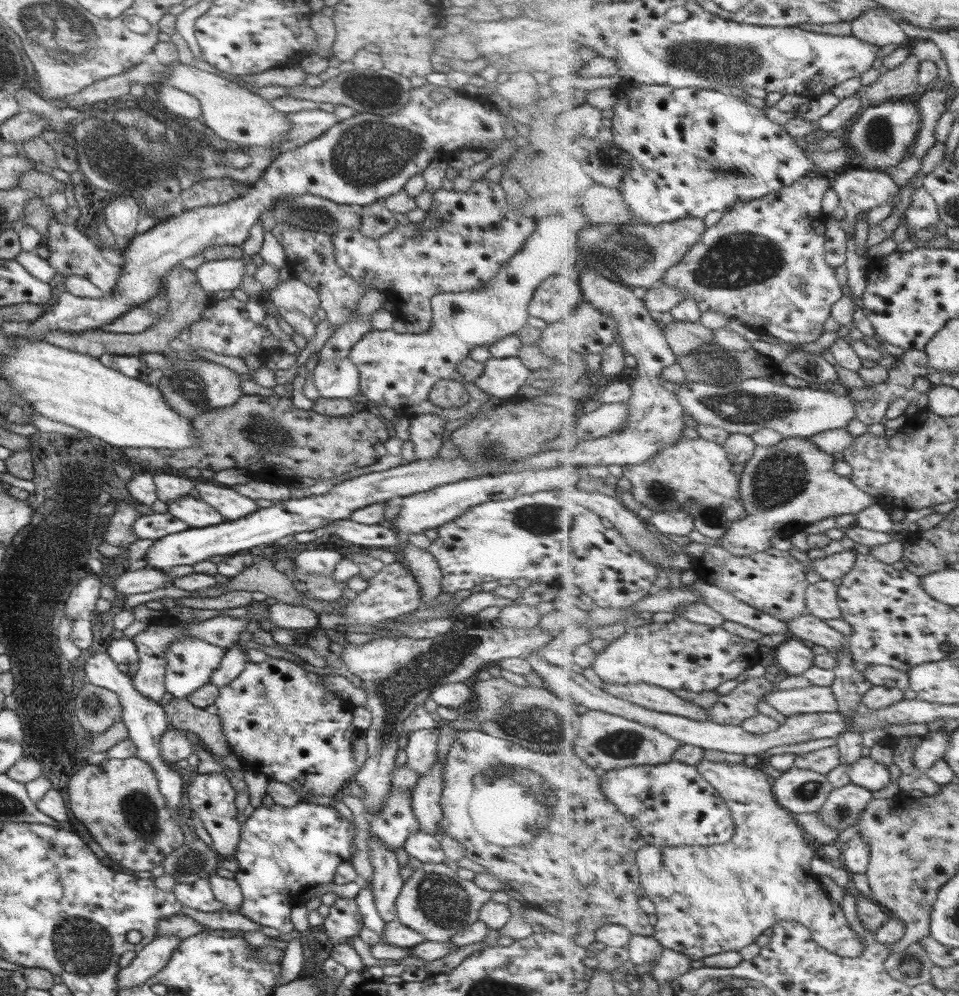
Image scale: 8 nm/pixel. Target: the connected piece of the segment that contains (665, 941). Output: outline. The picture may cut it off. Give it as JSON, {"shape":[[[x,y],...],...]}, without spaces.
{"shape":[[[705,759],[696,768],[725,798],[733,812],[736,833],[729,842],[720,845],[667,848],[648,844],[637,852],[641,888],[653,902],[658,916],[653,937],[665,949],[682,952],[692,960],[703,960],[713,954],[740,951],[755,943],[767,928],[787,919],[808,926],[813,931],[813,938],[827,950],[845,957],[861,956],[866,947],[864,940],[849,926],[840,903],[828,897],[821,887],[820,877],[812,872],[811,859],[818,854],[814,842],[796,821],[795,815],[775,800],[768,775],[744,764],[715,763]]]}

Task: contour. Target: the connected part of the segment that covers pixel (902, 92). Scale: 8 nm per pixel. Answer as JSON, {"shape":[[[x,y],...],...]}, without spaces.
{"shape":[[[909,52],[905,62],[887,71],[869,85],[857,90],[857,95],[868,101],[868,106],[877,106],[889,101],[898,100],[902,96],[915,94],[919,88],[919,69],[923,60],[915,58]]]}

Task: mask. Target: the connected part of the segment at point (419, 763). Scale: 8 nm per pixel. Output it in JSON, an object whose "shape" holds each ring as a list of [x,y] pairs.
{"shape":[[[429,727],[429,730],[415,730],[408,735],[404,750],[407,762],[404,766],[413,770],[417,776],[423,776],[435,764],[437,736],[439,736],[437,727]]]}

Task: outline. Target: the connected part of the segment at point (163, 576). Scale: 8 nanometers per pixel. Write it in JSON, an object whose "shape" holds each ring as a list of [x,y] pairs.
{"shape":[[[147,565],[132,567],[115,579],[113,589],[120,592],[123,597],[139,592],[151,592],[155,588],[166,586],[166,582],[170,580],[168,573],[170,573],[169,569],[162,571]]]}

